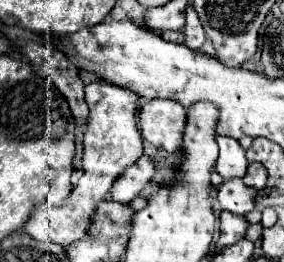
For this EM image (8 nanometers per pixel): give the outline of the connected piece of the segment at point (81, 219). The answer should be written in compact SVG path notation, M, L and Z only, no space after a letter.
M97 80L85 86L85 102L89 106L89 120L83 140L83 176L61 206L53 206L47 202L37 204L29 220L19 228L19 232L37 242L55 242L67 246L77 238L85 238L85 226L89 226L89 218L93 216L97 202L105 200L113 182L117 180L117 174L133 166L133 162L143 156L143 138L135 120L139 106L139 96L135 92L119 88L105 80Z

